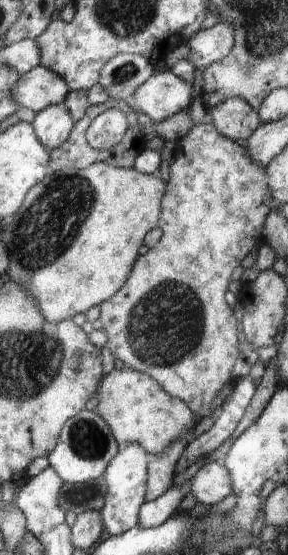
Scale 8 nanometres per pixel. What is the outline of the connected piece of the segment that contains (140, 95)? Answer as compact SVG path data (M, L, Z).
M165 70L151 75L137 88L129 102L137 114L143 112L157 122L187 108L191 90L195 92L193 84Z

